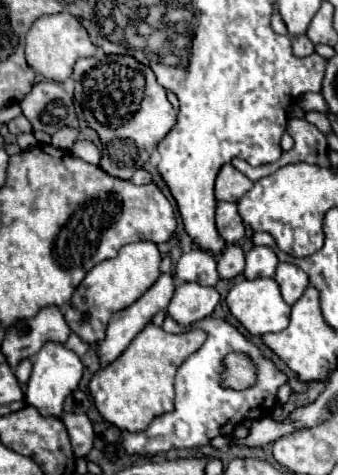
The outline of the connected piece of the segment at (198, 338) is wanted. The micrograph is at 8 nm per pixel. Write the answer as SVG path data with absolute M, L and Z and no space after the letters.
M148 323L134 337L128 349L118 359L98 369L90 381L90 395L104 421L116 425L122 431L140 433L152 423L154 417L174 411L176 371L192 353L202 347L204 341L206 333L202 329L172 335L166 333L162 327Z

